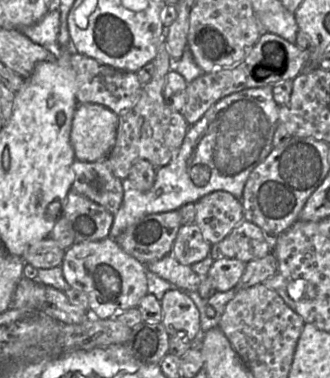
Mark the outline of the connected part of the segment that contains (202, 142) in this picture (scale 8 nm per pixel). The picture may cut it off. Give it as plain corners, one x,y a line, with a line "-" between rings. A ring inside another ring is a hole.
271,86
243,89
218,100
198,122
190,125
178,153
170,163
156,169
155,182
150,190
141,191
131,180
122,180
123,201
113,215
109,237
116,239
127,227
147,215
178,210
217,190
227,191
240,200
250,173
274,147
273,136
280,123
279,107
273,98

